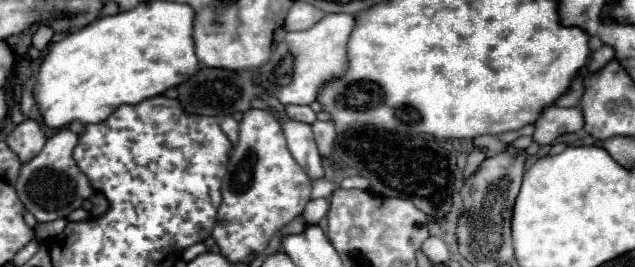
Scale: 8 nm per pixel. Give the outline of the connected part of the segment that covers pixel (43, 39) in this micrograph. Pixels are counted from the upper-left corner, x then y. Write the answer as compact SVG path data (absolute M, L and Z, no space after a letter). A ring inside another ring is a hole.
M39 26L37 32L35 32L35 36L33 36L33 46L35 46L37 50L45 50L45 48L51 44L51 38L53 38L51 28Z

